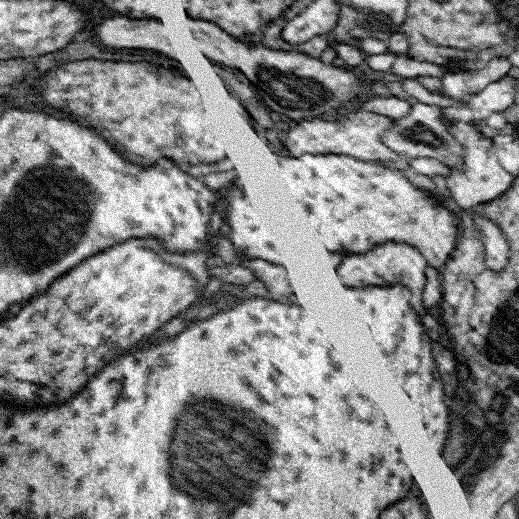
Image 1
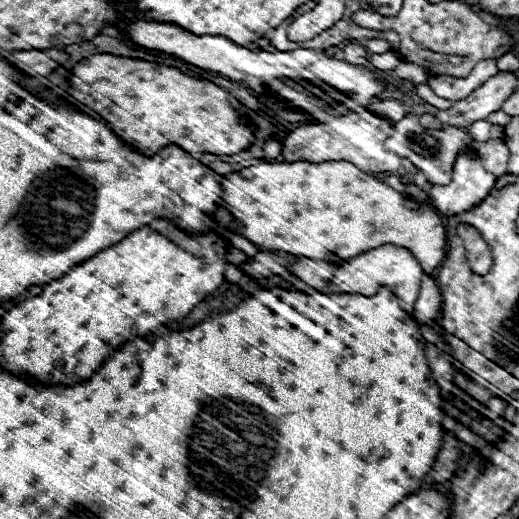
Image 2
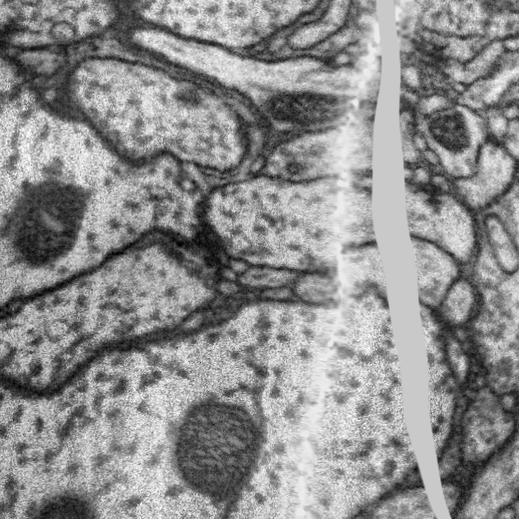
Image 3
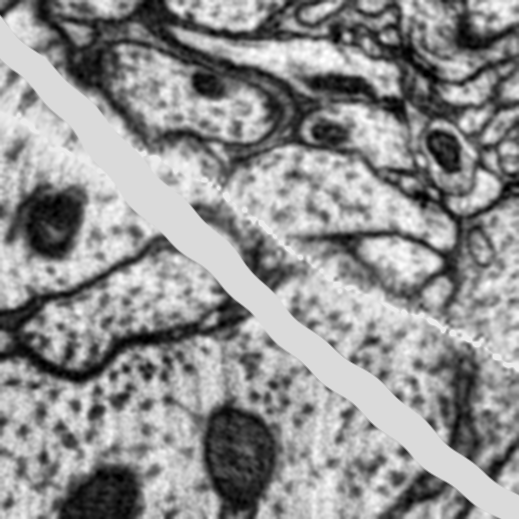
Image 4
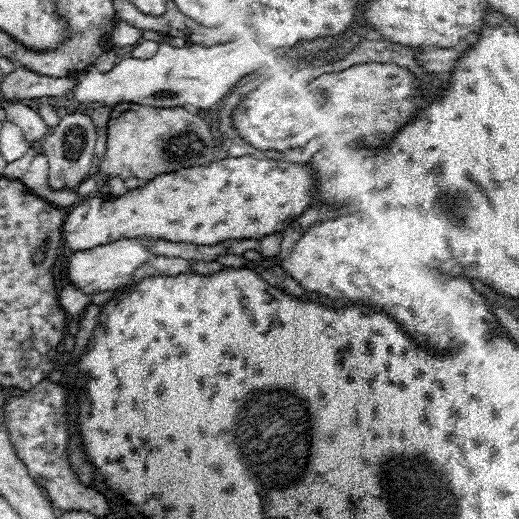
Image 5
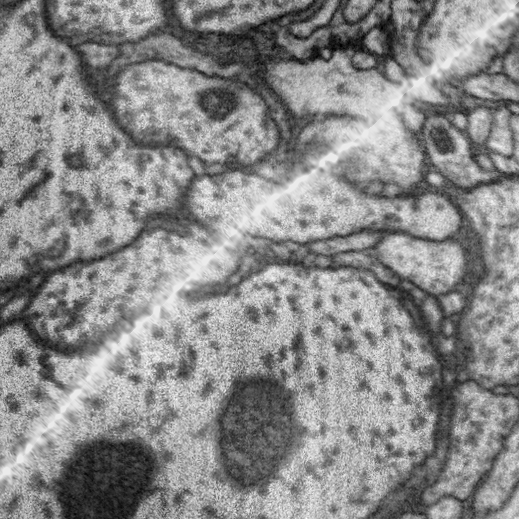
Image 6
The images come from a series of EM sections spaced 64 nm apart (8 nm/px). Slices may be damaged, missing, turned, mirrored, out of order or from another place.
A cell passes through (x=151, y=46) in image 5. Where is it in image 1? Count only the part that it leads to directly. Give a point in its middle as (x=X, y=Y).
(x=348, y=54)

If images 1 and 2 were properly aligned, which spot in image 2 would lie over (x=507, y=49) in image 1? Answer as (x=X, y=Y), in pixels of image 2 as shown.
(x=494, y=53)

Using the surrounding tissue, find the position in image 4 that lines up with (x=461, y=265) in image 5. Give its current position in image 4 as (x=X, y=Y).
(x=54, y=280)

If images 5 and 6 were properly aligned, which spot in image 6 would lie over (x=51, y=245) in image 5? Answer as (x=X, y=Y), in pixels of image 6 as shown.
(x=475, y=238)

